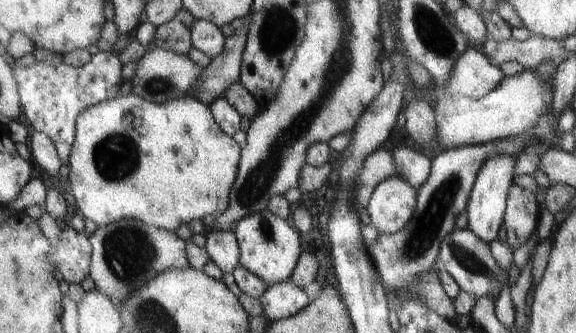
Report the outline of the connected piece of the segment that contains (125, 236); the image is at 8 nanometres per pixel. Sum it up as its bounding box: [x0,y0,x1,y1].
[89,219,190,312]

